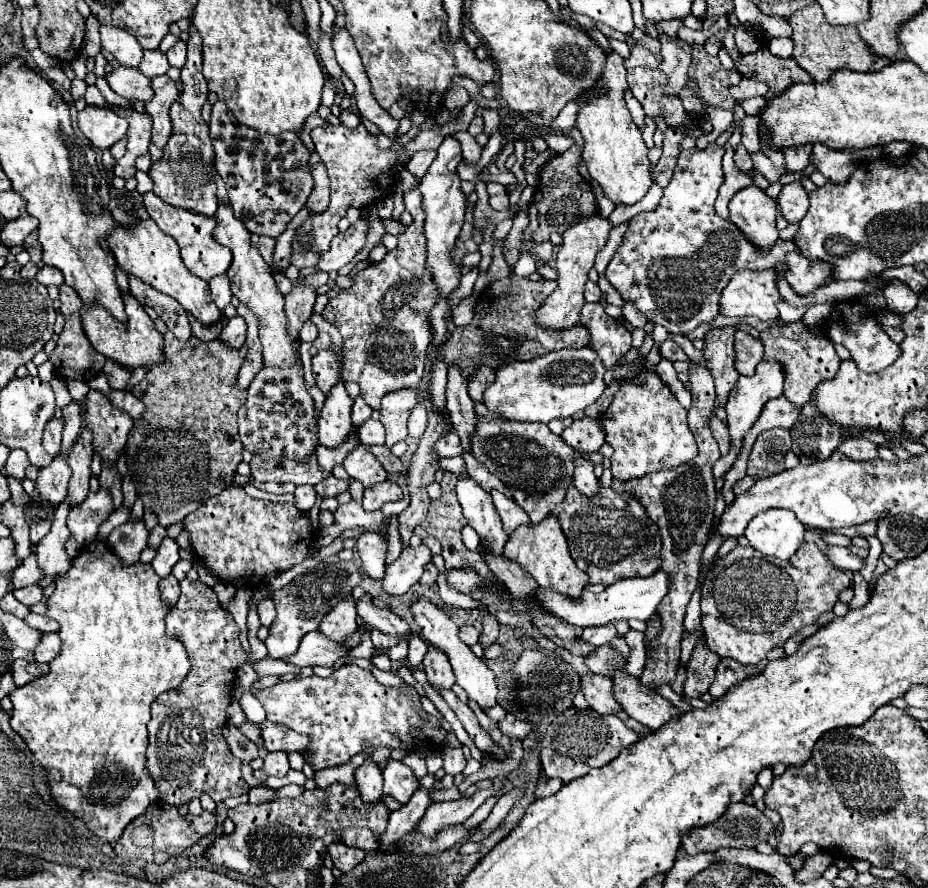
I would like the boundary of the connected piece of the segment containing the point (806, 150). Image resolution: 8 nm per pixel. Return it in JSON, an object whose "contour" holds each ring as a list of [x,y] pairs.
{"contour":[[[796,146],[796,148],[784,148],[784,160],[786,160],[786,172],[802,172],[808,166],[812,146]]]}

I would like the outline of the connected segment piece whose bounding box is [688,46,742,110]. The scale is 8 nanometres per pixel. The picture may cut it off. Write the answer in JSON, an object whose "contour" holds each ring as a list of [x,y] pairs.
{"contour":[[[692,46],[692,64],[688,70],[690,80],[698,82],[700,96],[710,106],[732,110],[736,100],[730,94],[730,86],[736,86],[742,76],[736,70],[722,68],[720,60],[708,56],[704,46]]]}

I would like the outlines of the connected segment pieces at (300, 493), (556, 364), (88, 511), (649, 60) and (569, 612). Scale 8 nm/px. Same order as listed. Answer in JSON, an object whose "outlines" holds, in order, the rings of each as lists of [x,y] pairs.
{"outlines":[[[[309,484],[297,486],[294,496],[297,499],[297,504],[294,505],[300,510],[309,511],[316,503],[316,492]]],[[[562,348],[528,362],[512,362],[498,368],[494,384],[484,392],[484,402],[488,410],[508,420],[548,424],[554,418],[572,416],[594,404],[606,388],[604,374],[606,368],[592,348]]],[[[90,492],[82,506],[70,510],[68,530],[78,544],[90,544],[96,540],[98,526],[112,514],[112,498],[108,492]]],[[[634,46],[630,52],[630,58],[624,62],[626,68],[634,68],[634,66],[648,66],[648,68],[658,68],[662,62],[660,54],[652,54],[648,52],[644,46]]],[[[658,570],[654,572],[654,576],[650,578],[632,578],[632,580],[620,580],[608,588],[604,588],[604,592],[600,594],[592,594],[588,590],[582,592],[582,598],[580,600],[572,600],[568,596],[562,596],[558,592],[552,592],[552,590],[544,590],[540,588],[538,590],[538,596],[524,602],[516,596],[512,596],[512,604],[516,610],[520,612],[526,612],[530,614],[532,610],[542,610],[542,612],[550,612],[550,614],[556,614],[560,616],[562,620],[570,622],[570,624],[576,624],[576,626],[582,626],[582,628],[588,628],[588,626],[602,626],[602,624],[608,624],[608,622],[616,622],[616,620],[630,620],[630,618],[636,618],[636,620],[650,620],[650,616],[656,612],[656,606],[662,602],[662,598],[668,594],[668,586],[670,586],[670,580],[668,580],[668,574],[664,574],[664,570]]]]}

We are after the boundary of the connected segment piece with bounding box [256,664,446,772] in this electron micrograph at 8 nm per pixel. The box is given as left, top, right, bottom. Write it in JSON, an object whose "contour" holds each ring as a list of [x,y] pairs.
{"contour":[[[356,664],[340,666],[332,676],[318,678],[308,676],[292,682],[278,682],[256,696],[266,710],[266,720],[284,724],[298,734],[310,738],[308,748],[300,752],[314,772],[342,766],[352,756],[364,750],[364,744],[390,746],[390,750],[404,750],[406,754],[418,752],[418,744],[426,742],[428,750],[440,752],[446,738],[446,730],[436,716],[422,710],[418,692],[402,684],[400,688],[382,686],[370,670],[362,670]]]}

